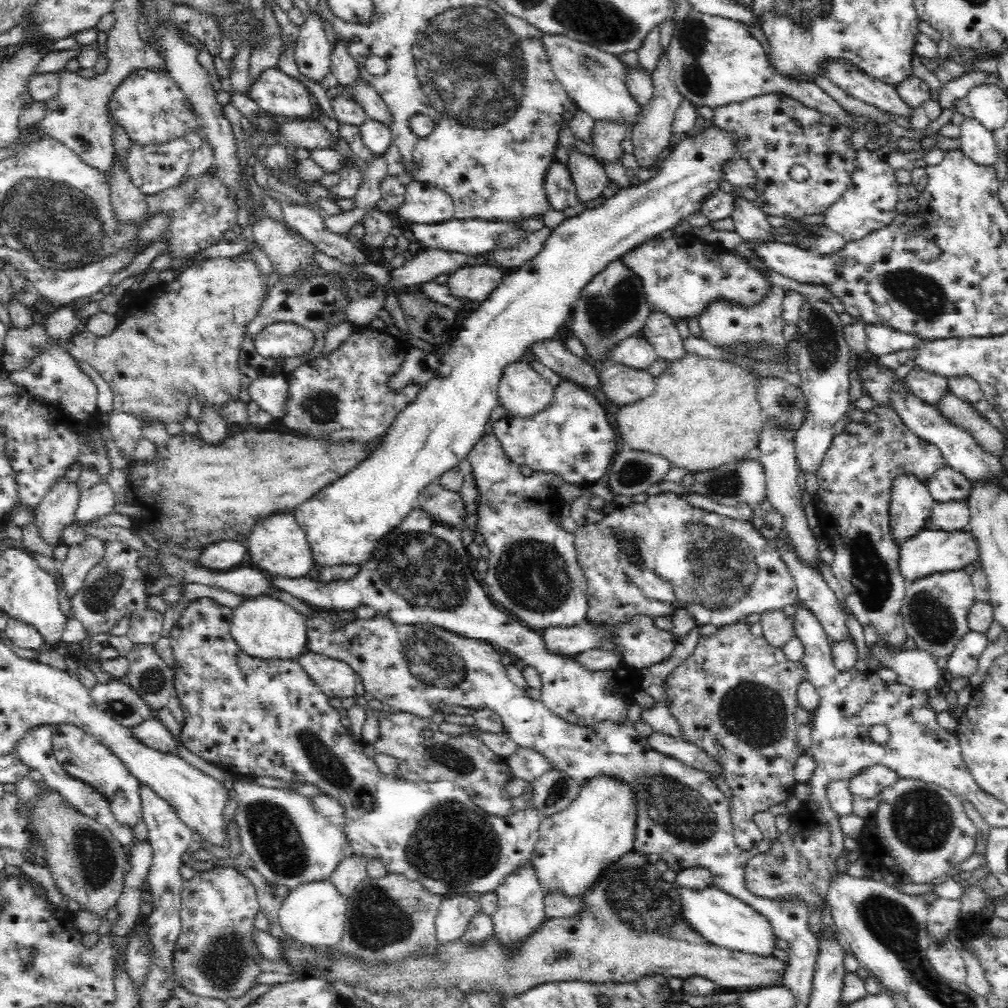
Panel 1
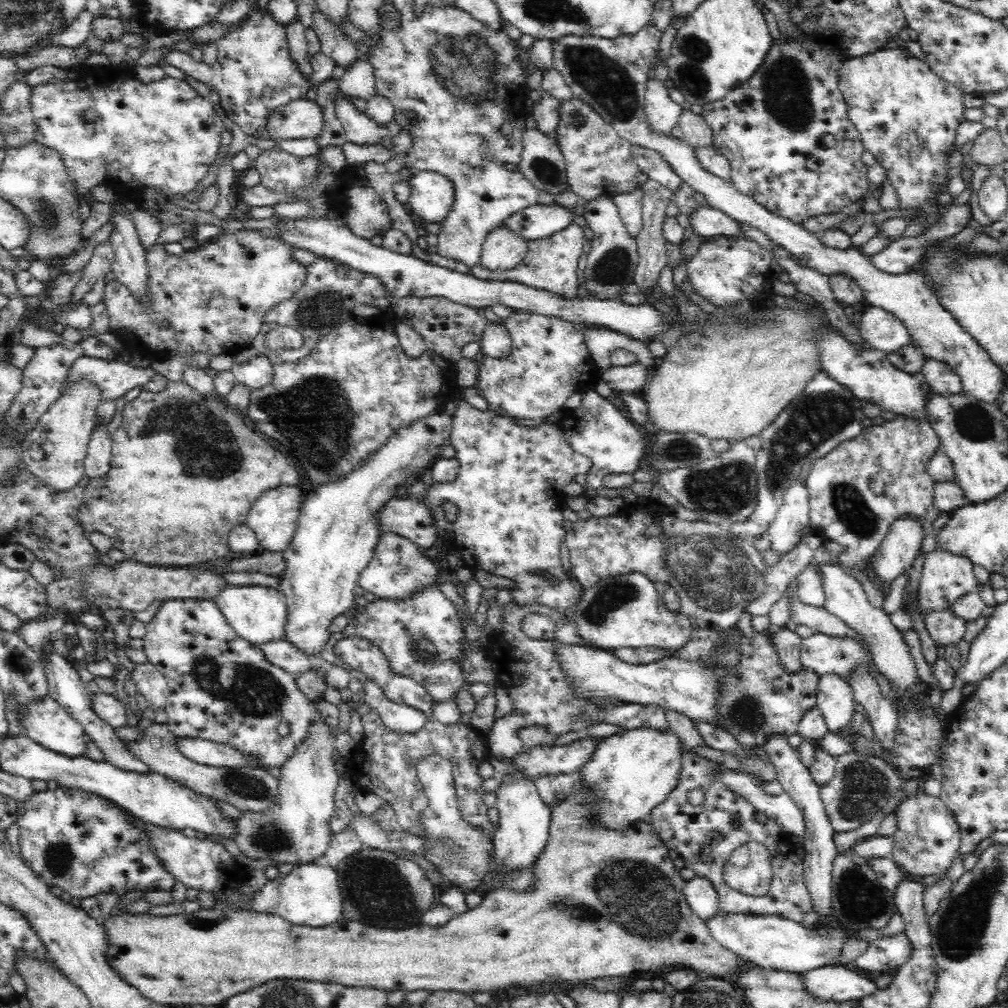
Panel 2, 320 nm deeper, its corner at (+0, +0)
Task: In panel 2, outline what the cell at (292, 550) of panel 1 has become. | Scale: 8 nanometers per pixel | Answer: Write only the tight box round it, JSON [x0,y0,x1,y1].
[245,486,305,554]

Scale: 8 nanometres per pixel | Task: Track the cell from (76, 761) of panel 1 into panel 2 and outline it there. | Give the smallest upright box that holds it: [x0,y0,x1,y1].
[19,696,88,758]

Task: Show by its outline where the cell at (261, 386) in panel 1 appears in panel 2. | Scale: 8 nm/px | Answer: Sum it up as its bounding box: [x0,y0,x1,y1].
[230,356,273,390]

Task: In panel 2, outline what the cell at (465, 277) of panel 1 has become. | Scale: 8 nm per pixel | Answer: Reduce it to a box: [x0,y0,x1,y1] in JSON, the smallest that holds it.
[479,226,527,272]

